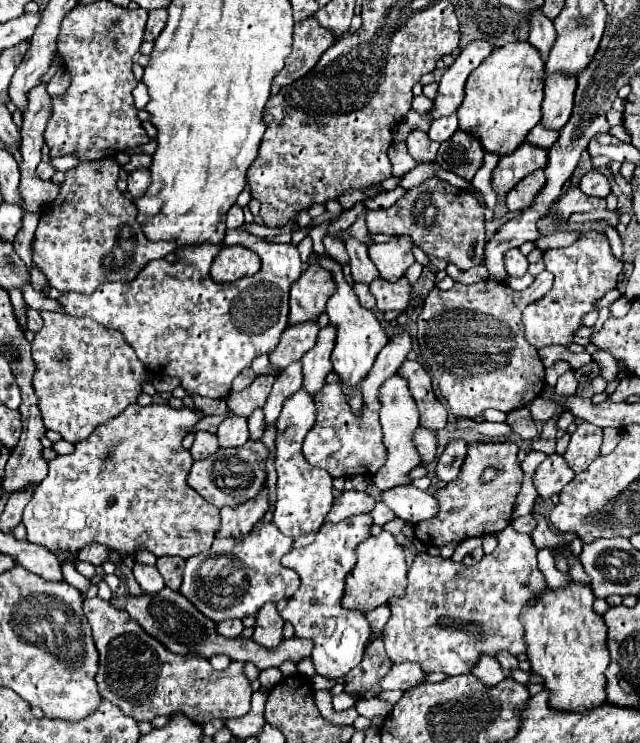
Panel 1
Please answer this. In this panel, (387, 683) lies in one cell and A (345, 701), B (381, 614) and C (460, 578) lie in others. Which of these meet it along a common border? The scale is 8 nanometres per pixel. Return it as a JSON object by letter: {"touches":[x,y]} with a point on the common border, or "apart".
{"A":"apart","B":"apart","C":{"touches":[412,662]}}

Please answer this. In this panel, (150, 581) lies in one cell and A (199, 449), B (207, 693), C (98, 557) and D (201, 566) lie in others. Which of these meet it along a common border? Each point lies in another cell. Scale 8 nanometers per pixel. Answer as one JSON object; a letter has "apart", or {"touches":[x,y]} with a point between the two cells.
{"A":"apart","B":"apart","C":"apart","D":"apart"}

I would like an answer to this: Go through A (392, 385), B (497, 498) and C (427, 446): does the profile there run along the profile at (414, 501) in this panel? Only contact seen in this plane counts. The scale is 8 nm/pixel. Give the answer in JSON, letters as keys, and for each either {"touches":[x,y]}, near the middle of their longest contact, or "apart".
{"A":{"touches":[395,486]},"B":{"touches":[432,515]},"C":"apart"}

